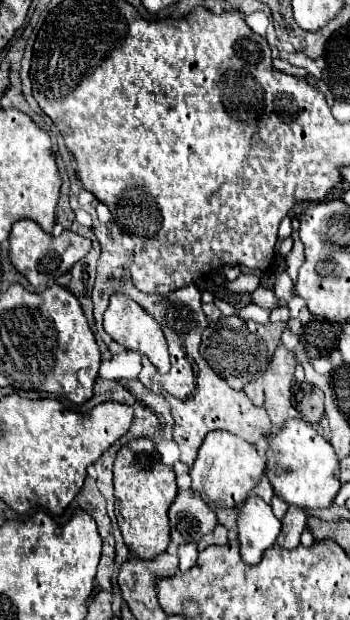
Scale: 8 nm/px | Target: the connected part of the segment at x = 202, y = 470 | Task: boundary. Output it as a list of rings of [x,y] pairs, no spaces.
[[[211,431],[205,437],[199,455],[189,471],[193,479],[191,489],[195,489],[201,499],[209,503],[209,507],[241,507],[241,503],[245,503],[247,495],[259,483],[263,469],[265,459],[257,453],[255,445],[229,431]]]

